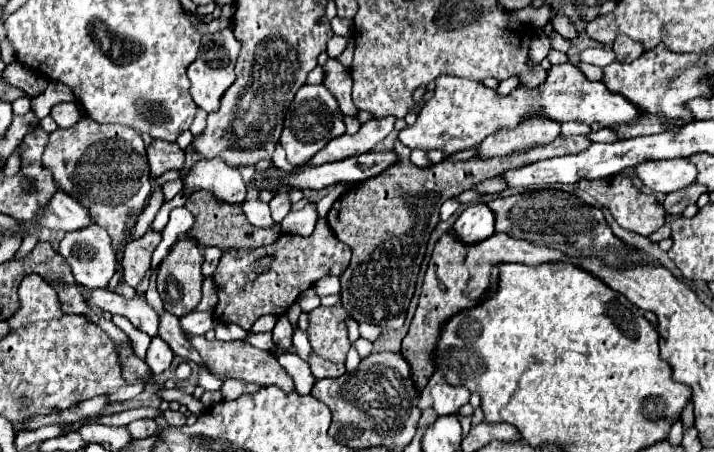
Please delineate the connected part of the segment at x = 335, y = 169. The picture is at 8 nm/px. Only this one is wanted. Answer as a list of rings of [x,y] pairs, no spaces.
[[[386,151],[386,153],[364,153],[364,155],[358,155],[358,157],[350,157],[350,159],[342,159],[342,161],[336,161],[336,163],[326,163],[326,165],[320,165],[320,167],[312,167],[312,165],[300,165],[296,167],[292,173],[286,173],[278,167],[272,167],[272,171],[278,171],[280,179],[264,179],[264,183],[260,183],[260,177],[258,173],[254,175],[252,183],[258,191],[270,191],[270,193],[276,193],[280,187],[288,187],[288,189],[324,189],[324,187],[330,187],[330,185],[336,185],[336,183],[346,183],[346,181],[364,181],[364,179],[370,179],[378,173],[382,173],[386,167],[390,167],[394,161],[396,161],[396,153],[394,151]]]

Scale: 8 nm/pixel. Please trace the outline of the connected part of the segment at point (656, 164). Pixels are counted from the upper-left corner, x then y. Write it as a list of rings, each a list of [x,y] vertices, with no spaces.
[[[648,159],[648,163],[640,163],[640,167],[634,167],[634,171],[638,179],[654,193],[678,191],[694,183],[696,179],[696,167],[686,159],[666,159],[666,161]]]

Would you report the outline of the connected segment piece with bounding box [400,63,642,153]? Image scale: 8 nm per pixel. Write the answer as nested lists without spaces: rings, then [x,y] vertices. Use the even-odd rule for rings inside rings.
[[[572,63],[552,65],[542,87],[516,87],[510,95],[500,95],[478,81],[454,75],[440,75],[440,79],[434,83],[434,97],[424,103],[416,123],[400,131],[400,141],[408,149],[440,149],[444,153],[472,149],[500,127],[516,127],[516,123],[524,119],[524,115],[548,115],[548,119],[556,119],[556,123],[576,121],[588,125],[598,123],[602,127],[632,123],[642,115],[642,111],[634,107],[634,103],[628,103],[628,99],[624,99],[622,95],[608,91],[604,83],[586,79],[586,75]]]

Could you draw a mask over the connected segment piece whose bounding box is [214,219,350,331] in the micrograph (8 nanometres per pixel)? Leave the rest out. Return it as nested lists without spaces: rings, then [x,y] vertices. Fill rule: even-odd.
[[[318,219],[316,227],[314,227],[314,233],[310,237],[282,233],[280,239],[276,243],[272,243],[272,245],[264,245],[264,247],[258,247],[258,249],[252,249],[252,251],[238,249],[234,253],[224,253],[222,259],[220,259],[218,271],[214,273],[214,281],[216,281],[216,287],[218,287],[218,299],[220,299],[218,305],[216,305],[216,309],[214,309],[214,315],[222,323],[238,323],[242,329],[248,331],[252,327],[252,323],[258,317],[262,317],[262,315],[268,315],[268,313],[272,313],[272,315],[284,315],[288,311],[288,307],[300,297],[302,291],[310,289],[318,279],[322,279],[326,275],[342,275],[346,271],[348,263],[350,263],[350,249],[332,235],[332,229],[328,227],[326,219]],[[262,255],[274,255],[276,257],[276,261],[270,265],[268,271],[260,271],[256,275],[250,275],[252,279],[248,275],[244,275],[244,279],[236,279],[236,281],[230,279],[232,275],[230,275],[228,267],[234,265],[234,261],[228,261],[226,257],[262,257]]]

